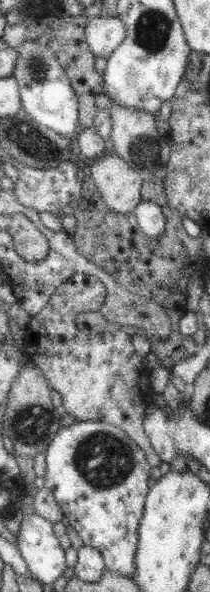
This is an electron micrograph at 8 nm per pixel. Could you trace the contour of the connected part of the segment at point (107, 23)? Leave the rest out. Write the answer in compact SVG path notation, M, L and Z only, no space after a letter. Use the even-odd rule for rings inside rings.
M117 17L87 18L85 25L85 40L90 51L96 56L109 59L109 55L123 42L125 25Z

